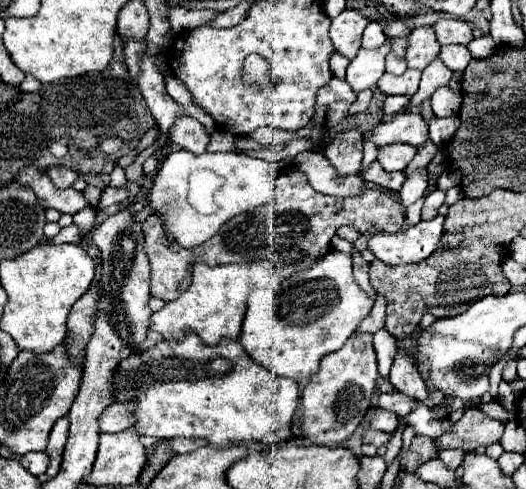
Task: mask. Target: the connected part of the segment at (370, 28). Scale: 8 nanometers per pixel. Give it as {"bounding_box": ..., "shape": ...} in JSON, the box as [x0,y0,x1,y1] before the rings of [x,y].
{"bounding_box":[363,22,385,48],"shape":[[[369,22],[363,32],[363,48],[379,48],[385,42],[385,32],[379,22]]]}

